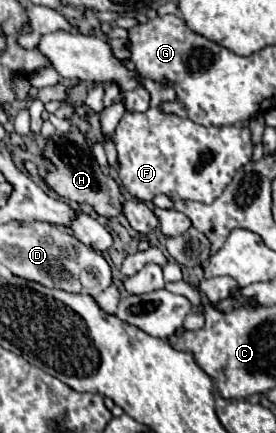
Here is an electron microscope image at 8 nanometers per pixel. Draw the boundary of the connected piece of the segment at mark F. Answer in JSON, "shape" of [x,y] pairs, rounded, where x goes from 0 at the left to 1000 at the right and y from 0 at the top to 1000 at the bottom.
{"shape":[[[540,249],[533,259],[453,259],[431,277],[417,309],[402,314],[424,360],[431,360],[431,411],[460,443],[511,467],[554,462],[569,448],[605,448],[620,462],[721,462],[764,471],[815,430],[837,420],[844,402],[909,370],[917,328],[895,291],[728,291],[685,273],[641,263],[598,263],[576,249]]]}

